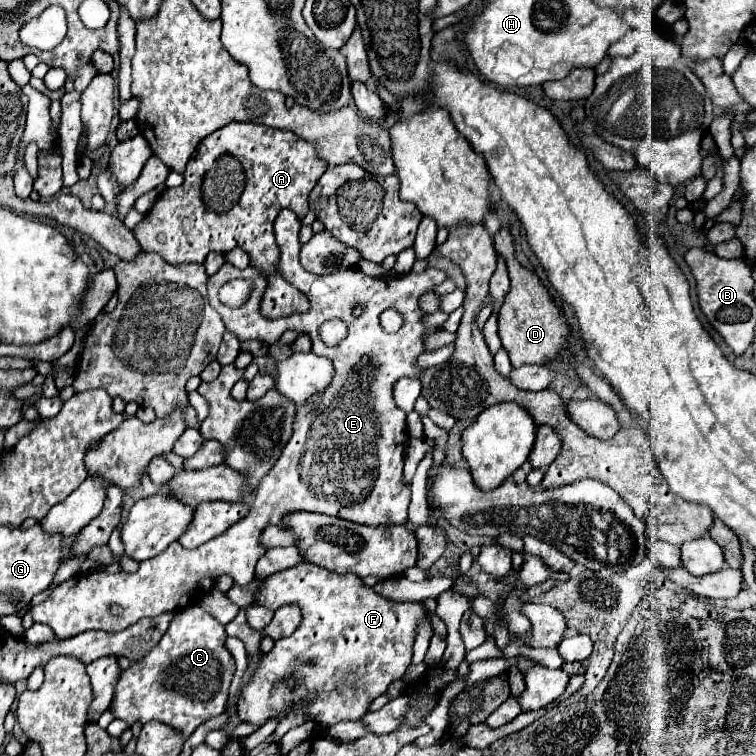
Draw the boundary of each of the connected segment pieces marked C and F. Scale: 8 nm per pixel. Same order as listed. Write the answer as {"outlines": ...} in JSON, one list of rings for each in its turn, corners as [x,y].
{"outlines":[[[[198,605],[186,607],[174,617],[160,643],[146,657],[122,671],[110,711],[128,725],[144,725],[152,719],[162,721],[188,739],[198,725],[222,715],[226,709],[236,663],[224,643],[226,633],[214,617]]],[[[304,561],[292,569],[274,573],[262,581],[256,601],[262,607],[276,611],[282,605],[298,605],[302,611],[302,621],[290,637],[282,637],[274,643],[270,653],[264,653],[250,681],[242,687],[236,703],[236,713],[240,721],[262,727],[270,717],[286,717],[296,705],[304,703],[306,719],[332,727],[338,721],[356,721],[368,713],[372,701],[386,693],[390,683],[400,679],[412,663],[412,645],[416,637],[416,625],[426,615],[420,603],[396,603],[378,595],[372,587],[366,587],[354,573],[330,573],[314,563]]]]}

